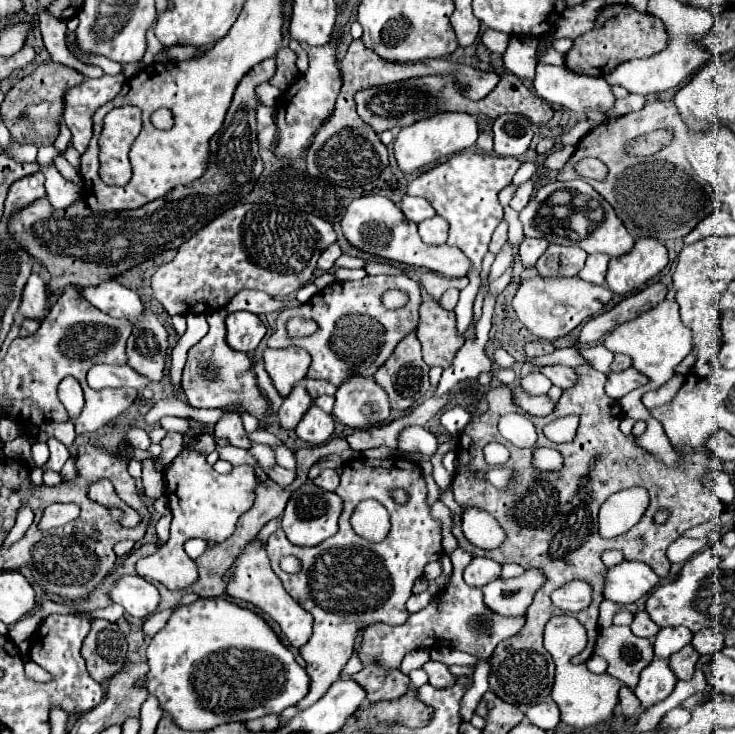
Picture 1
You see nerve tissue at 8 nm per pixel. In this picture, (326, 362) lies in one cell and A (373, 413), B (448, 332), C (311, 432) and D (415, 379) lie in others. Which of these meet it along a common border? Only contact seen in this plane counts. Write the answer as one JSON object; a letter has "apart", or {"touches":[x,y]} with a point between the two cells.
{"A":{"touches":[356,375]},"B":{"touches":[419,316]},"C":"apart","D":{"touches":[393,351]}}

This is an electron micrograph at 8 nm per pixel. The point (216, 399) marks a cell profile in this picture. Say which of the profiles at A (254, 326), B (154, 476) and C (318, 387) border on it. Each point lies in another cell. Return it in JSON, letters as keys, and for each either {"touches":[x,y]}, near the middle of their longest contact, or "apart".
{"A":{"touches":[228,343]},"B":"apart","C":"apart"}

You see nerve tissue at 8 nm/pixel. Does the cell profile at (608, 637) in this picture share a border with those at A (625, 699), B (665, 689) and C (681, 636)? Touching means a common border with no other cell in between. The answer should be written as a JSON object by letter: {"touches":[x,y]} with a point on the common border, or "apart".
{"A":{"touches":[627,686]},"B":{"touches":[642,670]},"C":{"touches":[653,649]}}

